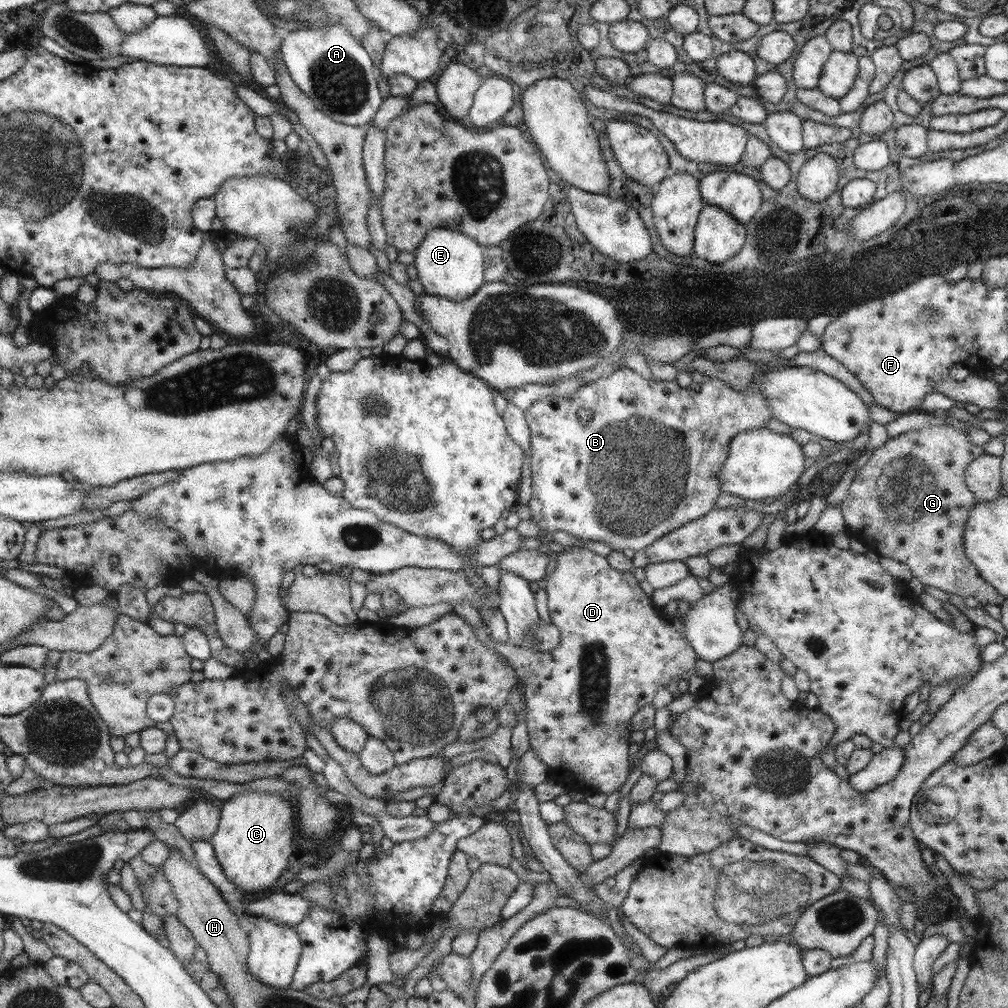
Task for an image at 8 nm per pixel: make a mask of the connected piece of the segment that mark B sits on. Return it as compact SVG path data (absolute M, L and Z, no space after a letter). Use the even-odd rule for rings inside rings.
M622 366L606 378L579 387L570 397L549 396L543 400L535 401L525 410L525 417L531 432L530 455L531 477L533 479L532 496L528 504L532 512L531 520L546 533L566 532L566 534L570 534L578 540L584 540L584 542L605 542L608 546L612 546L613 551L622 552L624 549L631 549L638 552L653 545L663 535L678 530L688 522L697 521L698 518L710 513L710 510L715 506L716 499L722 492L721 468L725 464L733 438L738 433L766 427L765 422L771 419L771 410L761 392L757 390L757 384L752 382L745 390L734 390L725 382L708 377L703 379L700 391L697 392L688 387L680 387L676 381L646 379L632 369ZM582 408L592 412L592 418L586 422L580 421L578 417L578 410L582 410Z

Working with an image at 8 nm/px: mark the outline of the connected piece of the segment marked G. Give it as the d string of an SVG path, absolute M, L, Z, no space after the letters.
M950 425L928 426L922 430L911 430L896 438L889 438L884 445L873 451L870 459L855 474L848 487L841 512L851 538L873 548L879 557L896 560L910 569L912 577L923 585L938 588L962 599L971 596L980 605L998 605L1006 598L978 575L977 568L970 563L964 549L964 530L970 518L970 510L977 501L965 481L965 468L974 458L985 453L981 446L970 444L966 431Z

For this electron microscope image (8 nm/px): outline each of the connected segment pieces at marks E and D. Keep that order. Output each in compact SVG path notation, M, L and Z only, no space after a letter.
M436 227L425 234L414 251L414 266L426 293L459 301L469 299L484 284L482 244L469 235L448 227Z
M566 547L562 552L553 555L553 566L549 571L546 578L545 588L547 599L547 605L550 613L550 621L559 628L561 634L561 641L558 646L552 650L552 652L544 652L542 654L536 654L534 652L525 653L525 651L518 645L513 645L510 642L494 642L489 638L490 649L497 654L500 654L502 658L506 658L510 667L514 669L514 672L519 678L519 682L522 682L525 694L525 702L527 703L527 731L530 737L530 744L532 750L535 750L536 760L545 762L548 768L556 770L564 780L566 780L568 786L576 786L583 784L585 787L590 786L593 788L595 794L601 793L609 796L615 793L626 782L627 776L630 774L628 770L628 748L633 745L630 742L630 732L626 730L628 728L628 722L630 718L642 708L642 706L648 706L652 704L652 698L654 694L662 688L662 686L668 686L670 682L676 682L676 680L685 680L687 686L689 686L689 692L697 695L707 685L708 679L700 677L696 673L696 656L697 652L689 645L689 639L687 639L677 628L674 628L672 624L668 624L666 620L662 620L656 612L656 608L652 606L650 598L642 592L642 588L638 586L636 578L632 576L632 571L620 572L614 568L611 568L608 564L606 557L602 557L581 547Z

